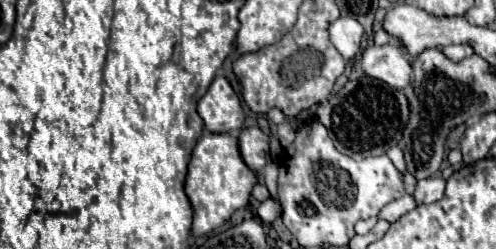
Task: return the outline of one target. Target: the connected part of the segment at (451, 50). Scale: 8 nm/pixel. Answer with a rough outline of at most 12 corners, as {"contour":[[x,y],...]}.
{"contour":[[447,45],[443,55],[457,63],[471,55],[469,45]]}

